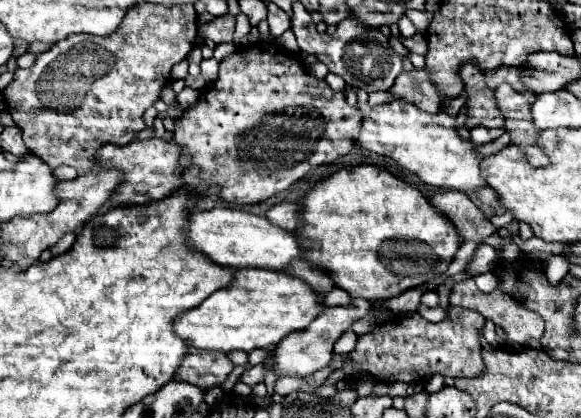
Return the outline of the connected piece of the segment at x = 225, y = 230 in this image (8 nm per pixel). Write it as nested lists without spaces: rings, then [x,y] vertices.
[[[213,208],[203,212],[195,210],[191,214],[187,244],[195,250],[201,250],[213,262],[221,266],[233,266],[235,270],[265,268],[285,272],[301,252],[297,232],[283,230],[269,222],[265,216],[255,216],[237,208]]]

